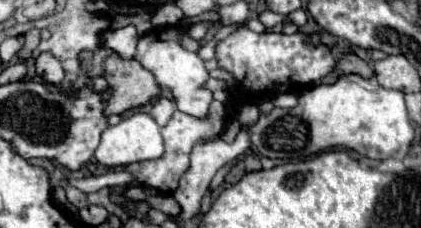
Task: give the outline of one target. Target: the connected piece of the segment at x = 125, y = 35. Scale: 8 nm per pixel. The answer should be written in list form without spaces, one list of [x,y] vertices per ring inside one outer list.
[[[126,26],[120,30],[114,30],[112,34],[108,34],[104,38],[104,44],[108,48],[112,48],[120,58],[134,58],[136,54],[136,42],[138,42],[138,34],[134,26]]]

